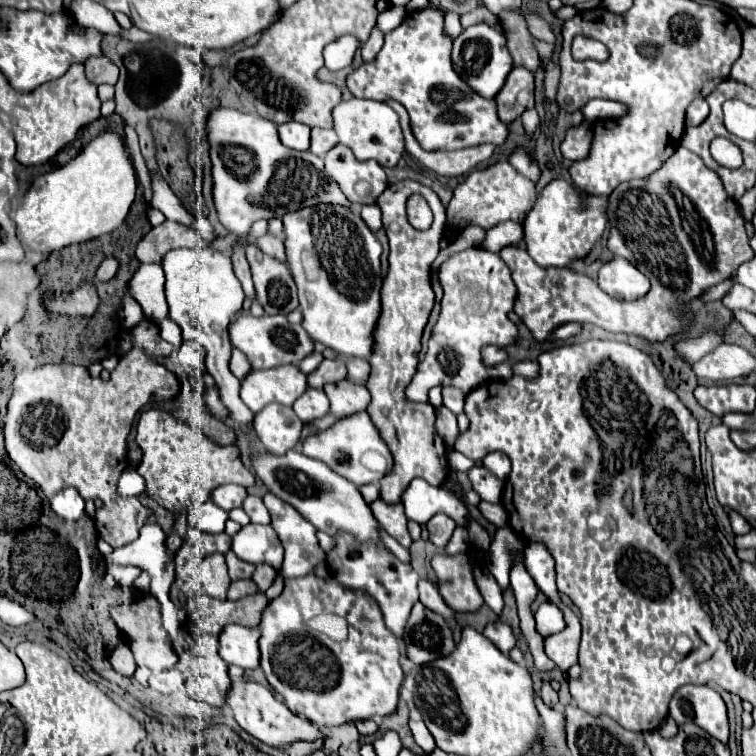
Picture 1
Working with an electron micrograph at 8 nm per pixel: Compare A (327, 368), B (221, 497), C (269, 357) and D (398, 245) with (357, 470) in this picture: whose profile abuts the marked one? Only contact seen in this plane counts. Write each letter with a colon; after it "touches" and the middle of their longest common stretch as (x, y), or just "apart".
A: apart
B: apart
C: apart
D: touches (385, 443)

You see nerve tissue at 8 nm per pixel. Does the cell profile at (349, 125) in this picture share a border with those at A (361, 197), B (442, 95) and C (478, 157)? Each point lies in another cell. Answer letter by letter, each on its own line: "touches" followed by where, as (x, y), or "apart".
A: touches (360, 159)
B: touches (368, 98)
C: touches (399, 124)

